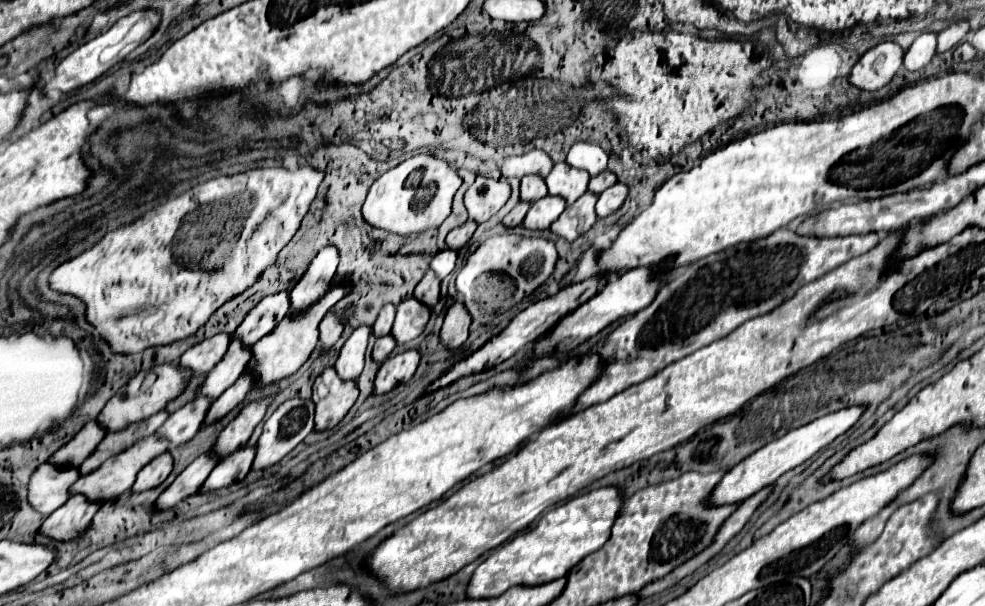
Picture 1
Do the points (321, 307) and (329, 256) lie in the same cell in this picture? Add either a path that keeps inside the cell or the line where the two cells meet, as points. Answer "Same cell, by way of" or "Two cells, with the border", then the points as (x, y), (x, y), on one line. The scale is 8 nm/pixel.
Two cells, with the border (291, 310), (302, 311), (302, 309), (309, 308), (311, 304), (320, 300), (321, 296), (324, 296), (327, 290), (329, 290), (336, 273)

